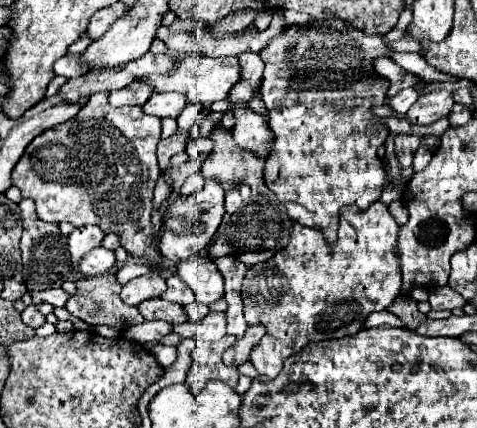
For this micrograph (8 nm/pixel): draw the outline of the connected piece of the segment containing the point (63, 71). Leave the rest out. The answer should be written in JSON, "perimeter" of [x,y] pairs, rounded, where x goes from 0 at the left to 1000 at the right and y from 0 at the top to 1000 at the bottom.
{"perimeter":[[[138,126],[126,140],[113,145],[113,168],[117,178],[134,178],[134,182],[164,182],[172,178],[180,164],[180,154],[172,154],[168,145],[172,126]]]}

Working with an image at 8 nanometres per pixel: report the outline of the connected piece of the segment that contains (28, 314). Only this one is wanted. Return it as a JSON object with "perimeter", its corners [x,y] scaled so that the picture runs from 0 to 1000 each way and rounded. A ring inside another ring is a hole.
{"perimeter":[[[67,710],[67,715],[59,715],[50,729],[46,729],[46,752],[55,757],[55,762],[63,762],[63,766],[80,766],[80,762],[88,762],[92,752],[96,752],[96,743],[75,724],[75,715]]]}

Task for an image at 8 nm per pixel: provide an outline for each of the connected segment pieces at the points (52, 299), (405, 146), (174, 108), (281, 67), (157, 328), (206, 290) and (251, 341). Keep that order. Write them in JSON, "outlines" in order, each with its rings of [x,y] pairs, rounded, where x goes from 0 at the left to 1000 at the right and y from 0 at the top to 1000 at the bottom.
{"outlines":[[[[109,673],[109,678],[92,678],[92,682],[67,682],[67,706],[84,710],[84,706],[101,706],[109,715],[138,715],[147,687],[138,687],[130,673]]],[[[834,313],[830,322],[830,369],[843,383],[843,393],[864,393],[864,364],[872,346],[885,336],[885,318],[868,313]]],[[[348,215],[348,220],[319,220],[319,229],[298,248],[298,257],[331,276],[373,276],[386,248],[390,248],[390,229],[382,220]]],[[[608,61],[595,79],[570,89],[562,112],[545,121],[558,150],[549,234],[566,262],[566,304],[579,318],[570,360],[558,374],[553,421],[600,481],[608,509],[633,528],[675,537],[692,575],[709,556],[713,486],[742,477],[755,491],[767,491],[797,463],[809,435],[809,402],[801,393],[801,374],[788,364],[788,350],[805,336],[813,304],[801,285],[792,285],[797,276],[784,271],[776,252],[805,243],[818,192],[767,173],[780,164],[784,136],[813,131],[822,121],[805,107],[805,98],[805,84],[671,84],[671,75],[654,70],[633,79],[629,65]]],[[[323,748],[323,752],[302,752],[294,762],[281,762],[273,771],[260,776],[260,785],[268,794],[285,794],[294,804],[310,804],[310,799],[331,799],[340,785],[361,776],[361,757],[340,752],[340,748]]],[[[415,593],[373,617],[373,645],[407,678],[411,701],[423,710],[444,710],[470,692],[470,650],[449,607],[432,593]]],[[[520,762],[516,780],[507,790],[499,790],[491,799],[491,808],[482,808],[474,822],[470,822],[470,850],[478,855],[503,855],[512,846],[524,846],[524,822],[528,813],[537,808],[537,799],[553,785],[553,762]]]]}

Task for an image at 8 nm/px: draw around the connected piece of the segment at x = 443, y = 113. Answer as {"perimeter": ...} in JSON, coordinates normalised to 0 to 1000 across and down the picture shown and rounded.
{"perimeter":[[[935,210],[901,215],[881,224],[864,252],[851,262],[851,276],[868,294],[901,294],[922,276],[935,276],[943,266],[943,252],[952,248],[948,220]]]}

